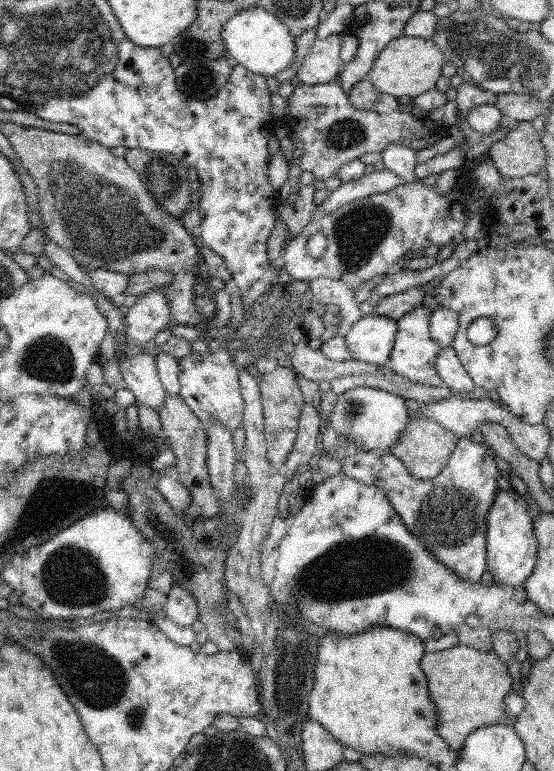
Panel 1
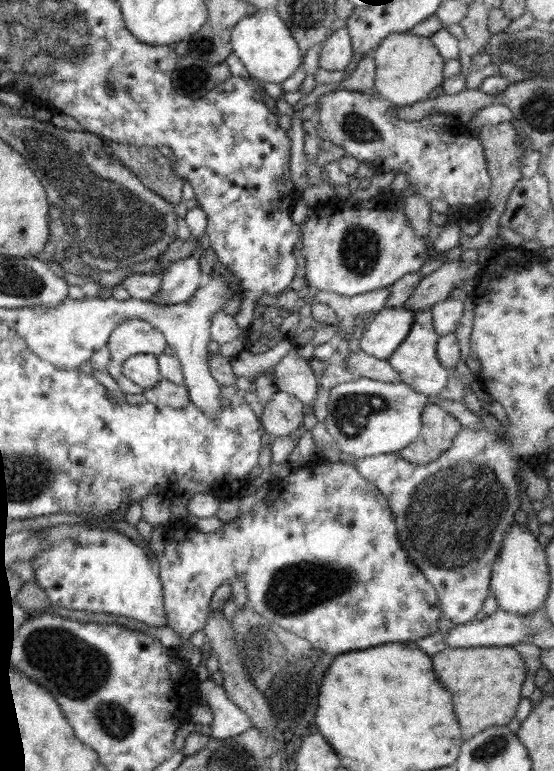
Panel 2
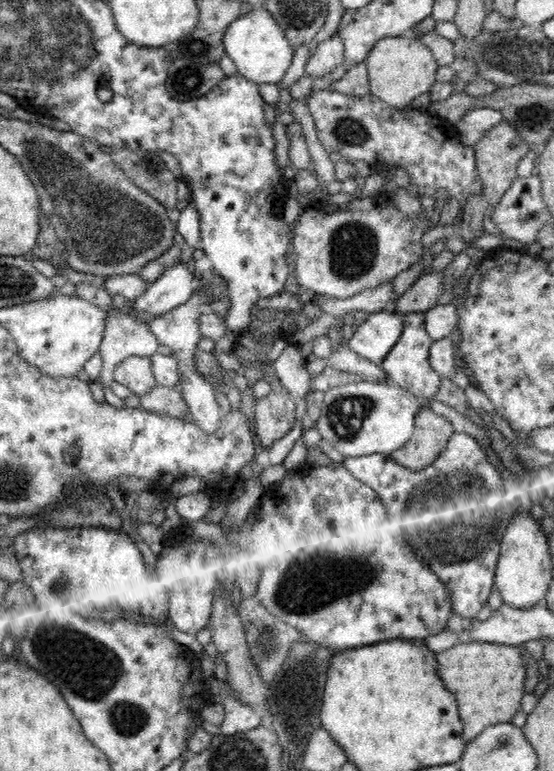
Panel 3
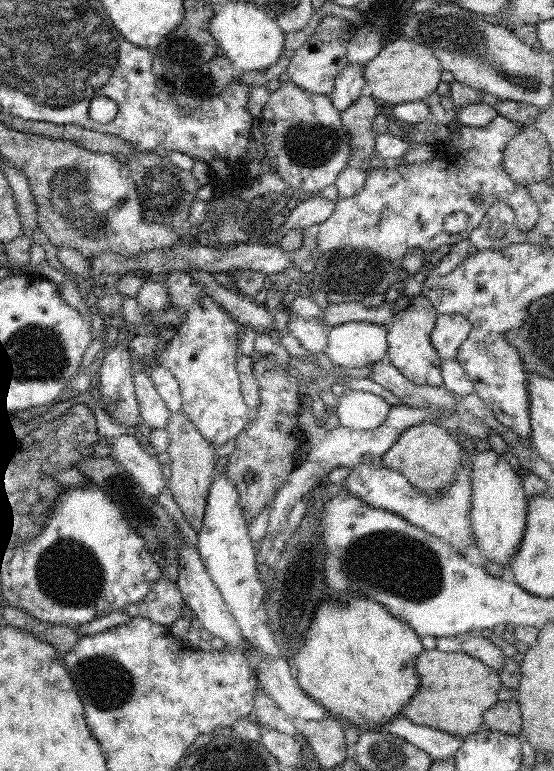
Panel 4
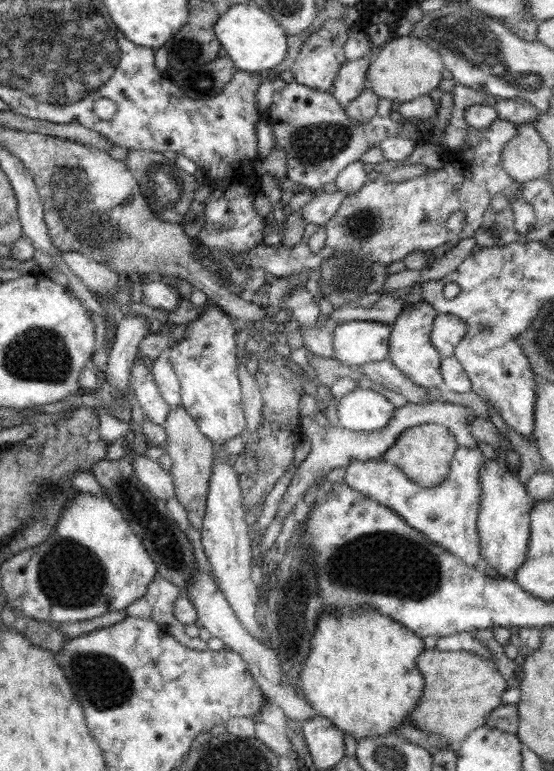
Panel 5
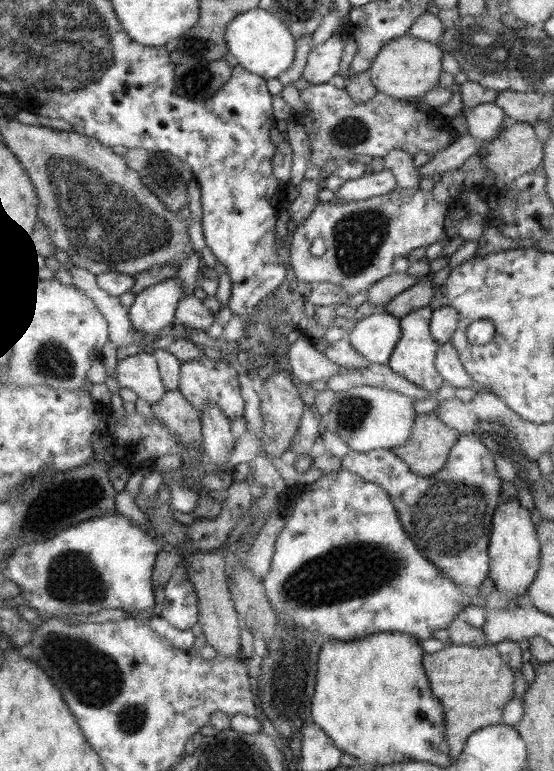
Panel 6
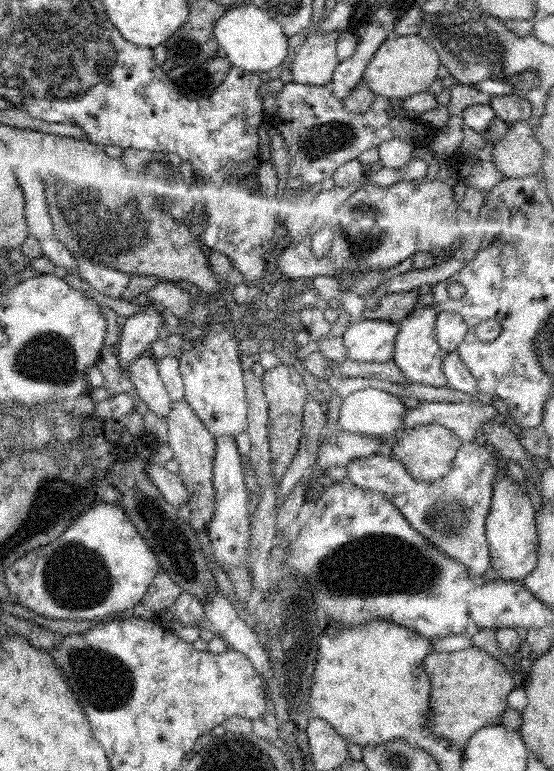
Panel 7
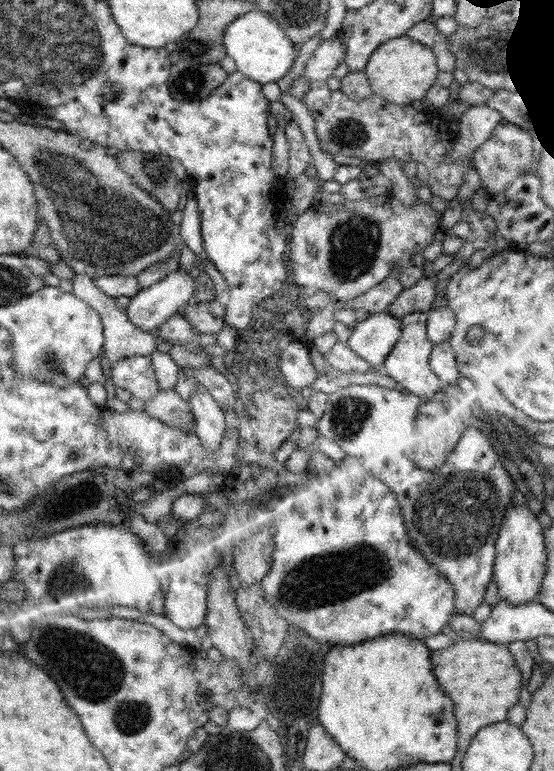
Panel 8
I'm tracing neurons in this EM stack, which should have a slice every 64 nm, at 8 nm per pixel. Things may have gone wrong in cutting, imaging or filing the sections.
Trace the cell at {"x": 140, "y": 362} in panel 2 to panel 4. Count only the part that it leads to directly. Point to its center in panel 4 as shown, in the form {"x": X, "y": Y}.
{"x": 153, "y": 409}

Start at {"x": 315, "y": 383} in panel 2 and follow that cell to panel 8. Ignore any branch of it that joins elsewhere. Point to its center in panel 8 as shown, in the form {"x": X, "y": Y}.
{"x": 295, "y": 363}

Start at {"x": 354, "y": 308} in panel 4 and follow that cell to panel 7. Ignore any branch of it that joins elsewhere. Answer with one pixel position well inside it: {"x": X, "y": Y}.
{"x": 394, "y": 308}

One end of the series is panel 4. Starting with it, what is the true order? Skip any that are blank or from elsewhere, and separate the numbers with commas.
4, 5, 7, 1, 6, 8, 3, 2

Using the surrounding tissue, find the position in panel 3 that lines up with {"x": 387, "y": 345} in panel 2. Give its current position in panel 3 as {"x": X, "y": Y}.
{"x": 381, "y": 347}

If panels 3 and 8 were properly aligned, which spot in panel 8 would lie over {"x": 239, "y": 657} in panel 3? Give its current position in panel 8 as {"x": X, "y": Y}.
{"x": 238, "y": 656}

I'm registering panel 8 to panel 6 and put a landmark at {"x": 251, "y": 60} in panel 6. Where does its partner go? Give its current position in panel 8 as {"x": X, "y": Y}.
{"x": 246, "y": 63}

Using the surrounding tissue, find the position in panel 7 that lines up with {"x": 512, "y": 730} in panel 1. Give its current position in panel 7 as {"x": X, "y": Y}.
{"x": 516, "y": 731}

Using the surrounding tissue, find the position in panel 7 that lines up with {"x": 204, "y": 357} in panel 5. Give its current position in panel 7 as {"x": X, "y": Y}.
{"x": 208, "y": 358}

